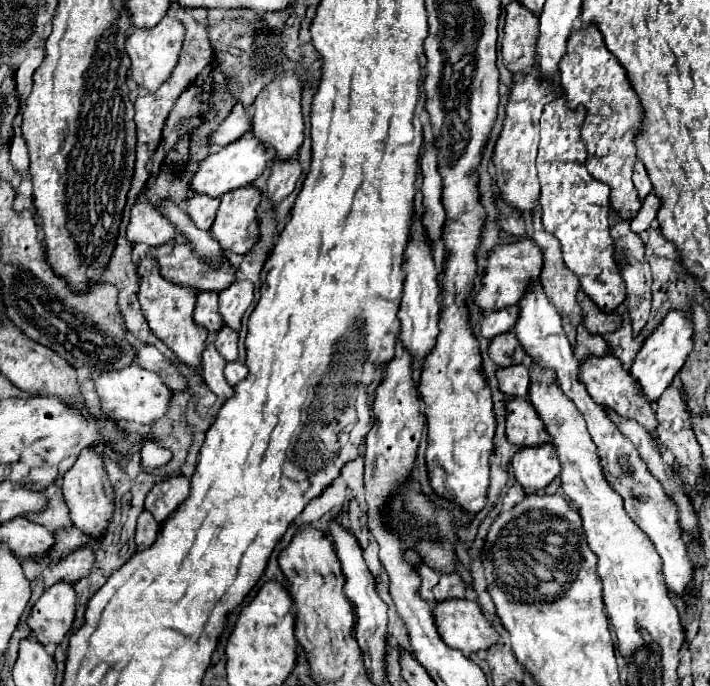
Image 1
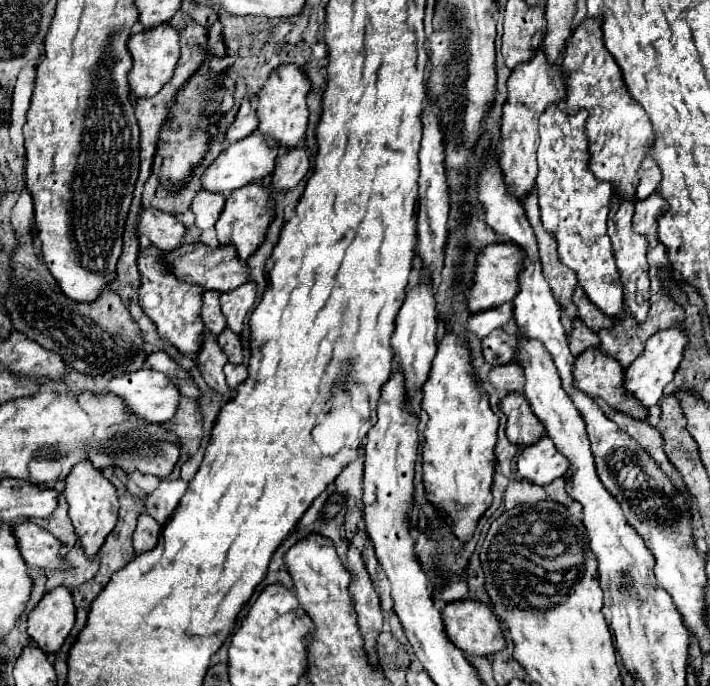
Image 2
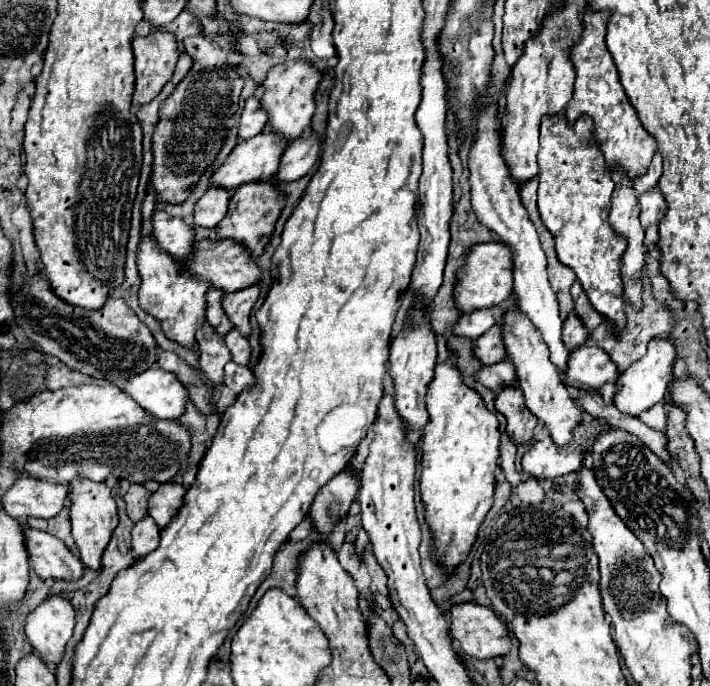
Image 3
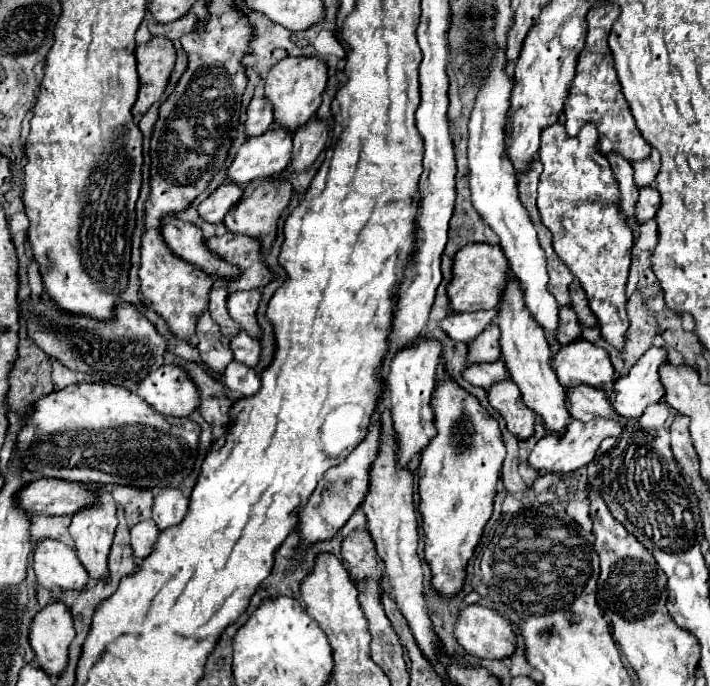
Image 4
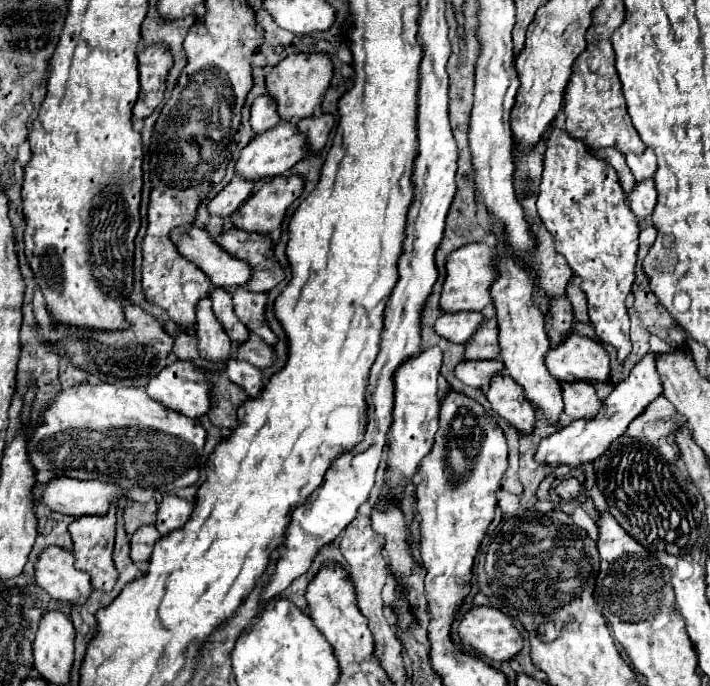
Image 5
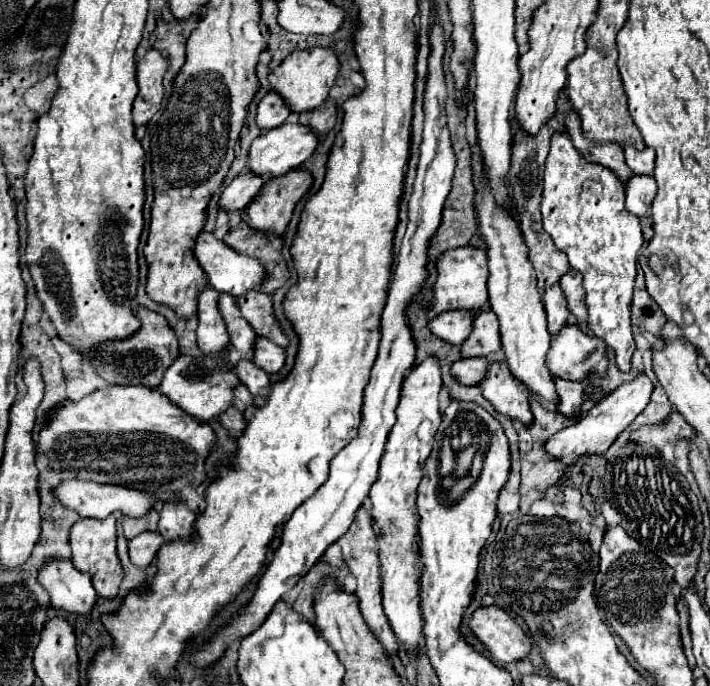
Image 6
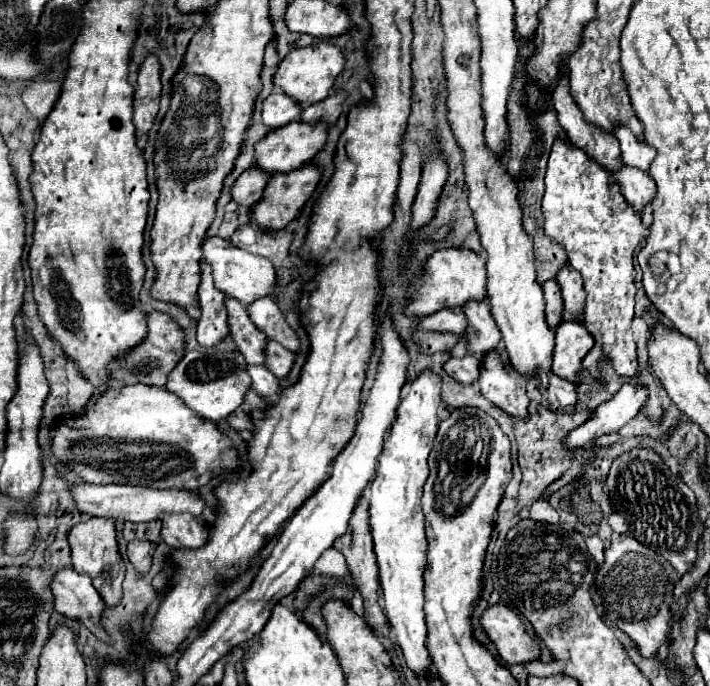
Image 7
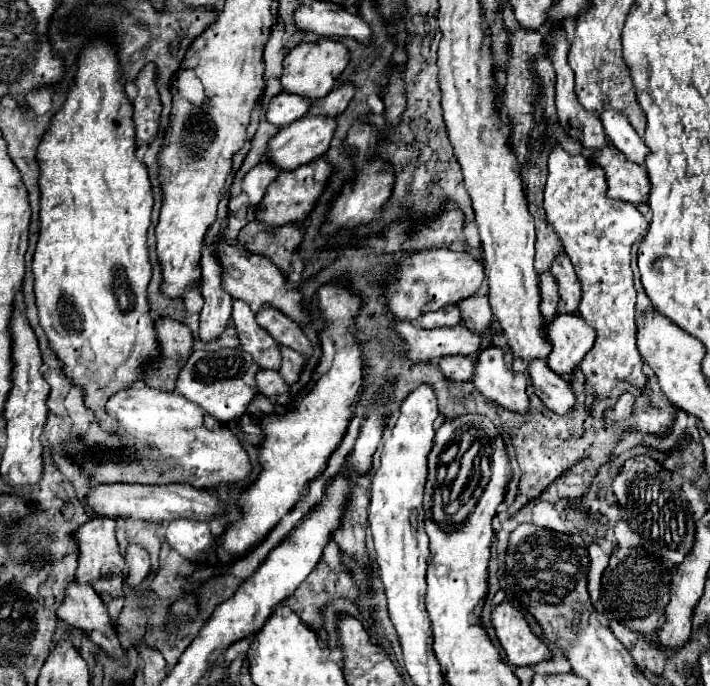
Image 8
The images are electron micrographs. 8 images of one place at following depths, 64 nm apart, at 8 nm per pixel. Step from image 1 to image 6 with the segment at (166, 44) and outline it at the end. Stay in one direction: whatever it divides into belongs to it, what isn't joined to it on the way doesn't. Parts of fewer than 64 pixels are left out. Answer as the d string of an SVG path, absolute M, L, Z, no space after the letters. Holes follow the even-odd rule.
M148 50L144 58L138 60L136 82L140 90L132 108L134 126L146 126L152 120L152 116L158 112L164 96L162 78L166 70L168 70L168 60L158 50Z

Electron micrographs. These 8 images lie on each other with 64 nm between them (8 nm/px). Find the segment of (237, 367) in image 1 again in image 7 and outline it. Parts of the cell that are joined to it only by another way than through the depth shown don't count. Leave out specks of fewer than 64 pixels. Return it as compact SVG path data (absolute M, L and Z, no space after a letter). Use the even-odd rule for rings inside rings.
M250 366L248 372L252 378L252 390L256 390L260 396L272 398L282 392L280 380L266 366Z

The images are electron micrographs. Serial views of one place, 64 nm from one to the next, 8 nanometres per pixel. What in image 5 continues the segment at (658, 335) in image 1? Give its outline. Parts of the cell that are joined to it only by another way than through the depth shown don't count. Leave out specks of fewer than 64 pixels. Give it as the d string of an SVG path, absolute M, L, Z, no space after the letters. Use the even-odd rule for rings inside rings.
M648 354L642 358L640 364L636 364L636 368L630 372L630 376L626 380L622 380L620 384L614 386L614 390L604 400L604 404L596 416L574 420L568 426L554 432L552 436L544 438L538 446L536 460L546 462L546 464L570 464L570 466L578 466L578 464L596 460L598 456L602 456L606 452L606 448L616 438L620 438L626 432L628 424L634 418L638 418L658 394L662 394L662 384L660 384L660 376L656 372L656 354Z

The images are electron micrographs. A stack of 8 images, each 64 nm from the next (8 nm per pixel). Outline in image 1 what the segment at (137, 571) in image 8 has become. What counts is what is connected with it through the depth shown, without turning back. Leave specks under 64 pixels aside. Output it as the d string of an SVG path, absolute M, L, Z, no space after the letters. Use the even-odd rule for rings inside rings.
M142 512L138 516L138 528L136 528L136 546L138 548L146 548L152 546L156 536L158 536L160 524L154 520L154 516L150 516L150 512Z

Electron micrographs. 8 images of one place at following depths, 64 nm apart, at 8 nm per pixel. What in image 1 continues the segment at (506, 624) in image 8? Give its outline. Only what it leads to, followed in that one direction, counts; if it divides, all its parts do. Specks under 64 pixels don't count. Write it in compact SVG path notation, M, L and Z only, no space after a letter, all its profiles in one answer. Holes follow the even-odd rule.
M444 600L434 608L442 640L466 656L498 644L498 632L476 600Z

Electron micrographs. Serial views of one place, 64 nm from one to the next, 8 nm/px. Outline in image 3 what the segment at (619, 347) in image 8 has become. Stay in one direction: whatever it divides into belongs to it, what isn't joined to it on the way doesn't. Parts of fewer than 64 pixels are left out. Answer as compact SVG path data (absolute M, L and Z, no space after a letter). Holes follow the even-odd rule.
M562 114L542 120L538 152L538 210L544 226L556 240L558 260L576 272L590 304L608 322L612 322L612 334L618 336L626 326L624 284L620 274L626 238L618 236L608 222L614 182L594 140L592 126L594 122L588 116L582 116L574 126L568 126L566 116Z

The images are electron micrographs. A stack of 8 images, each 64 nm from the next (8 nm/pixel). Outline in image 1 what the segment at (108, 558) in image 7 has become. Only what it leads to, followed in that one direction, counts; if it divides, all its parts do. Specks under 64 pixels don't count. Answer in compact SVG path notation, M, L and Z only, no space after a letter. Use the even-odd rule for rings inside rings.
M92 448L82 450L82 454L74 462L74 466L62 478L62 492L64 492L64 500L70 508L70 518L72 518L74 526L90 538L90 544L100 542L104 538L104 534L112 522L114 510L116 510L114 488L102 466L102 456L98 456Z

